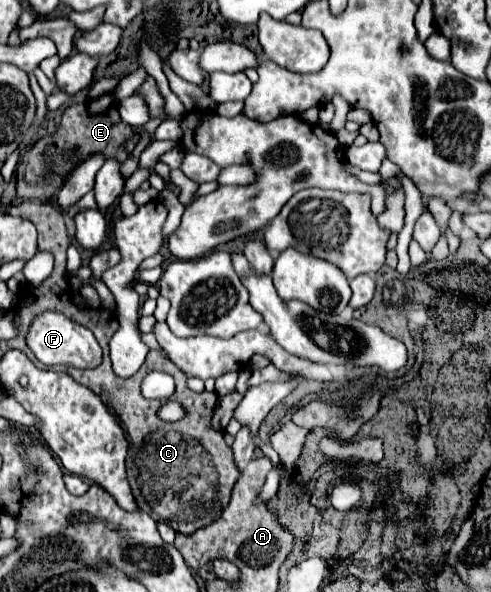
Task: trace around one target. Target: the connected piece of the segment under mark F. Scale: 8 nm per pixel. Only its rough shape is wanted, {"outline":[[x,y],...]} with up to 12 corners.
{"outline":[[46,311],[26,341],[48,367],[98,367],[92,331]]}

